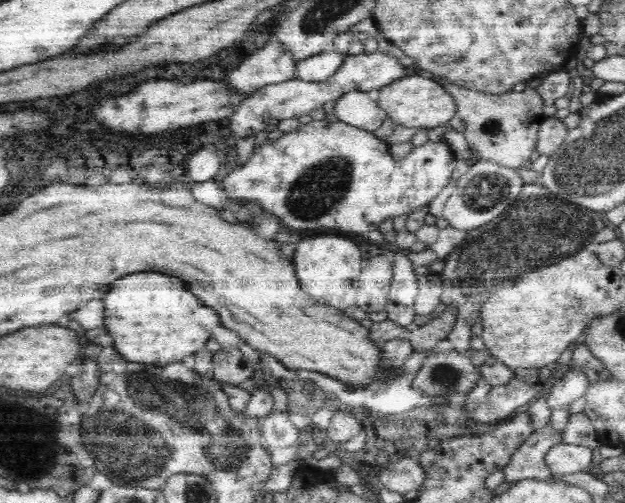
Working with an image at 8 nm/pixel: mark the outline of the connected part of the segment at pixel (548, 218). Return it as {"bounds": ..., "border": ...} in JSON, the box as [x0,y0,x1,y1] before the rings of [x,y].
{"bounds":[412,184,604,351],"border":[[[525,184],[513,206],[488,224],[469,230],[466,238],[444,258],[446,267],[440,276],[442,298],[430,314],[416,315],[412,326],[426,325],[438,314],[452,308],[455,310],[455,323],[448,339],[454,350],[469,351],[473,335],[470,330],[479,318],[481,305],[490,300],[488,294],[498,290],[498,286],[506,286],[510,280],[516,282],[528,272],[561,262],[562,258],[569,258],[590,247],[594,234],[604,228],[602,217],[600,211],[556,199],[542,185]]]}

